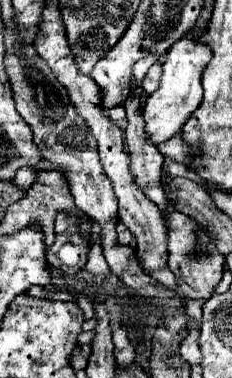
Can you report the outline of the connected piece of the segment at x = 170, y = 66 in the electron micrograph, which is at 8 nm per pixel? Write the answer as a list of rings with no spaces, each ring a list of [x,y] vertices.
[[[195,27],[189,29],[179,41],[175,41],[171,45],[171,49],[165,53],[161,85],[155,93],[151,93],[147,97],[145,107],[143,107],[145,129],[147,129],[151,143],[157,145],[157,143],[169,139],[173,133],[177,133],[183,127],[183,123],[189,119],[189,115],[199,107],[199,103],[203,99],[201,77],[211,59],[213,59],[213,51],[209,45],[197,41]]]

